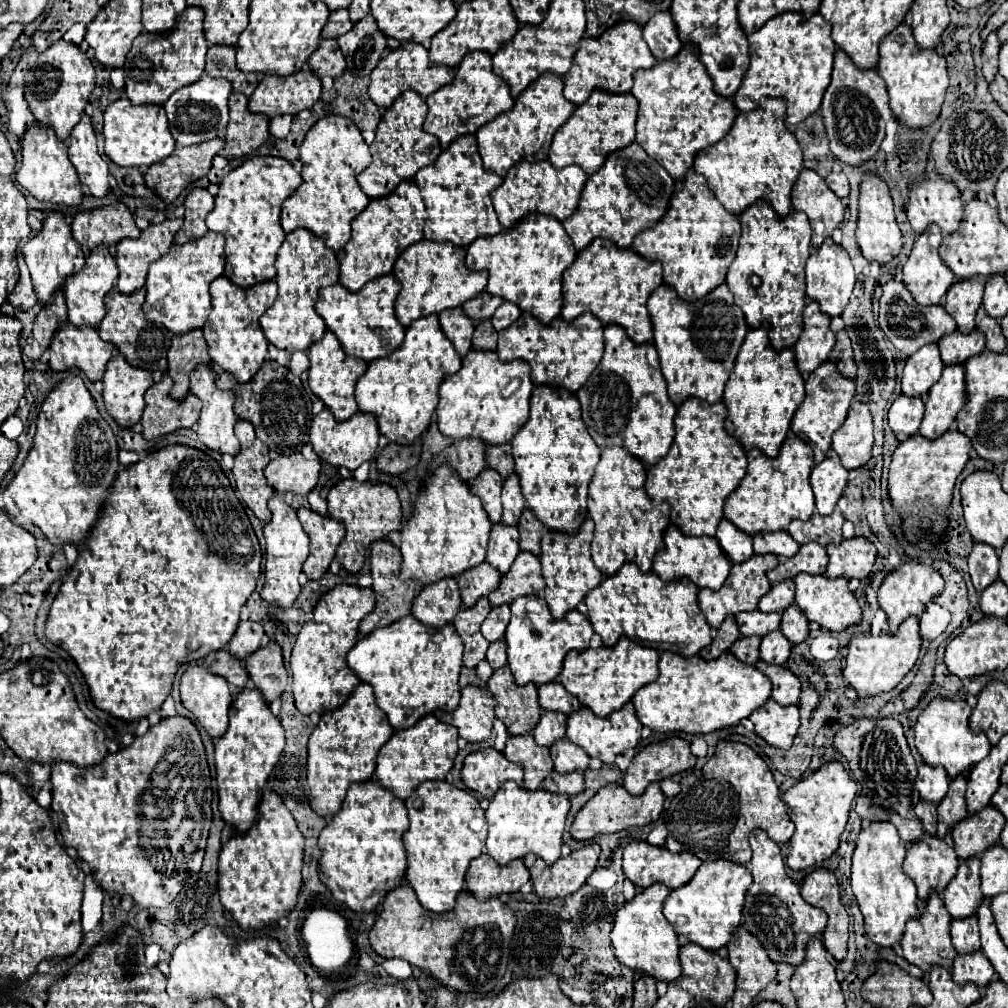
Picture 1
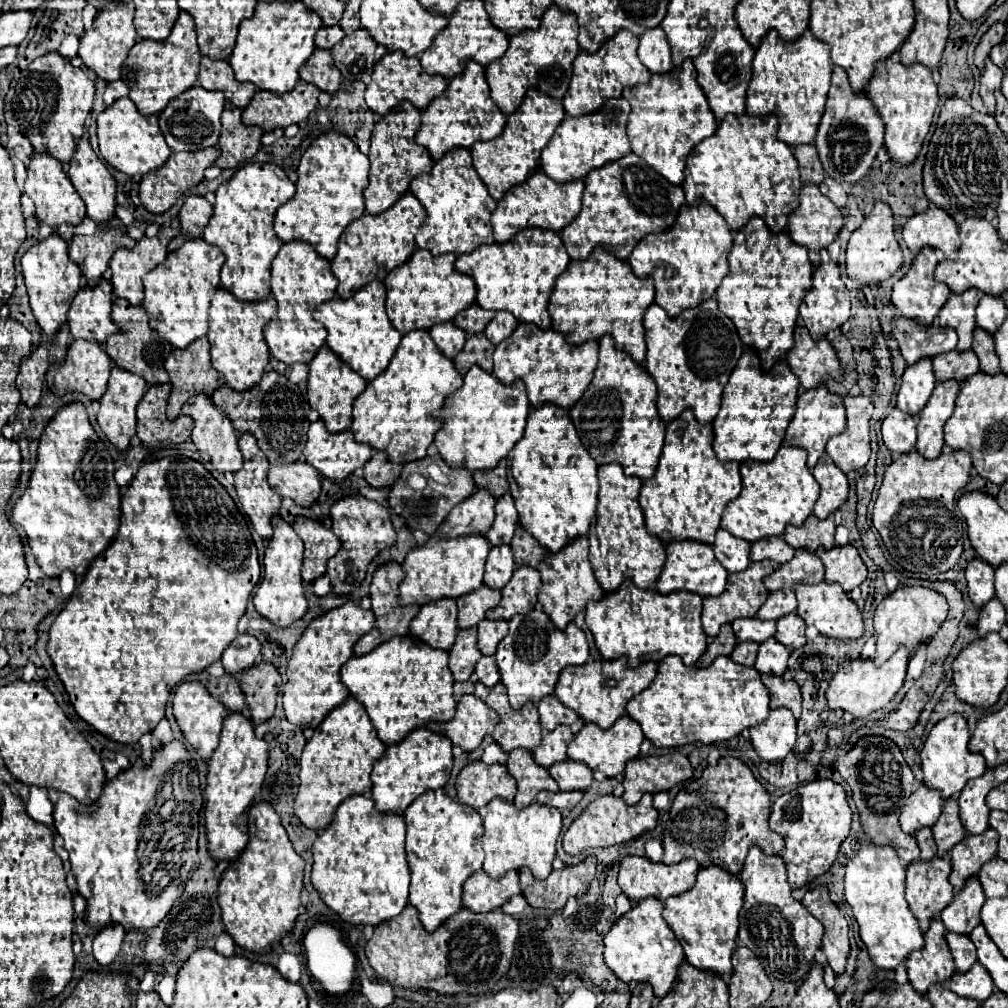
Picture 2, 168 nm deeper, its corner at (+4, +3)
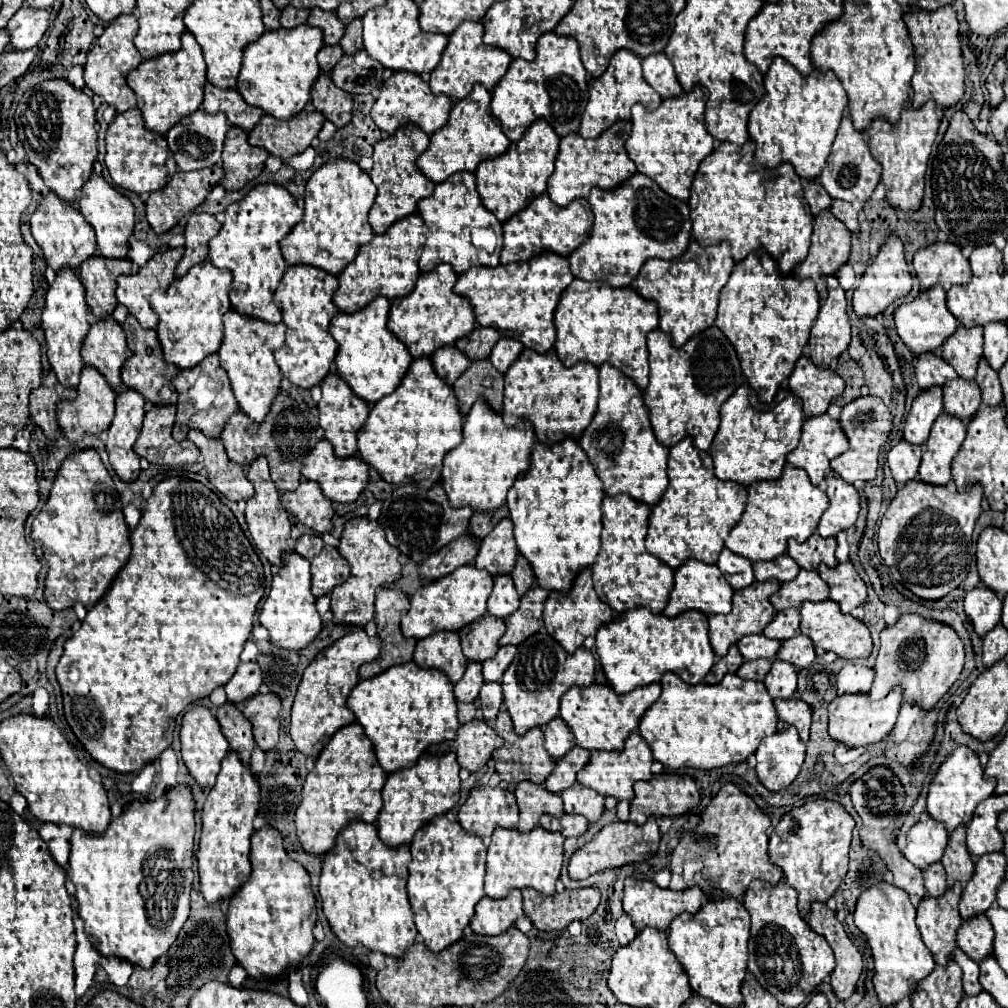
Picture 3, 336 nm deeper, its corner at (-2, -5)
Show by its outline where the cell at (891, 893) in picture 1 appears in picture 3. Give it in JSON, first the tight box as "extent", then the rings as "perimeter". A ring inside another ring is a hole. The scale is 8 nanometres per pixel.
{"extent":[853,883,935,1007],"perimeter":[[[881,883],[861,893],[853,917],[855,927],[867,937],[867,943],[875,959],[873,985],[877,997],[885,1007],[897,1005],[903,997],[909,997],[917,989],[917,983],[935,969],[933,955],[925,947],[921,933],[915,925],[913,903],[909,895],[905,895],[905,891],[901,891],[899,887]]]}

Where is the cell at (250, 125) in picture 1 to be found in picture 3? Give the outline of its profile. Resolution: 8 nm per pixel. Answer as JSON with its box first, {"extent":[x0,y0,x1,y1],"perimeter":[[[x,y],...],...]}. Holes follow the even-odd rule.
{"extent":[221,127,269,191],"perimeter":[[[229,127],[223,147],[223,169],[225,177],[221,185],[227,191],[243,189],[249,181],[253,181],[265,165],[269,153],[261,147],[251,147],[247,143],[247,133],[239,127]]]}

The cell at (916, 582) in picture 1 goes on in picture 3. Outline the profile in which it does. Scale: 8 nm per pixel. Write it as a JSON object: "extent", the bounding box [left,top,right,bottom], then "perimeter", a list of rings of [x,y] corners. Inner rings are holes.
{"extent":[869,615,963,711],"perimeter":[[[903,615],[893,627],[881,631],[881,647],[873,667],[875,681],[869,697],[883,699],[893,687],[901,687],[903,703],[915,703],[923,711],[931,711],[959,679],[963,659],[963,643],[951,627],[927,621],[919,615]]]}

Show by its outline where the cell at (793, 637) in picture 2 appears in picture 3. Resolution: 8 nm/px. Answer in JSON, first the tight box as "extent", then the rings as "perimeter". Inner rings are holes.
{"extent":[777,635,815,669],"perimeter":[[[795,635],[793,639],[781,643],[781,649],[777,651],[777,659],[787,661],[797,669],[805,669],[815,659],[815,647],[805,635]]]}

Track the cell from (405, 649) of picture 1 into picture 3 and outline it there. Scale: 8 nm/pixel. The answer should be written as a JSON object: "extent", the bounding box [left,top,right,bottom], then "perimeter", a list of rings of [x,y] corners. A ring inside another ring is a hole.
{"extent":[347,661,457,775],"perimeter":[[[413,661],[395,665],[381,675],[361,681],[349,695],[347,707],[373,743],[377,763],[387,775],[413,765],[433,743],[457,737],[457,703],[451,681],[437,669],[421,669]]]}

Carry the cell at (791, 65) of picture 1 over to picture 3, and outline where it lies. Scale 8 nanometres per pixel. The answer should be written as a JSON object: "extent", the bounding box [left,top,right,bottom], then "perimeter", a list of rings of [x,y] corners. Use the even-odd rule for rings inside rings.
{"extent":[749,57,847,179],"perimeter":[[[777,57],[765,75],[765,91],[765,97],[749,113],[749,139],[755,143],[757,163],[767,169],[791,163],[801,179],[817,179],[847,111],[845,89],[831,73],[817,73],[813,69],[809,77],[803,77],[793,65]]]}

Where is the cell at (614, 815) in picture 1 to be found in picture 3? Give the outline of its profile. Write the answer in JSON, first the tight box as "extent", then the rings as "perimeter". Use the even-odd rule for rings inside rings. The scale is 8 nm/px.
{"extent":[569,817,661,881],"perimeter":[[[649,817],[645,825],[633,825],[633,823],[617,821],[613,825],[603,827],[583,849],[579,849],[571,857],[569,877],[573,881],[581,881],[581,879],[587,879],[591,875],[599,873],[599,871],[605,871],[605,869],[617,869],[617,867],[623,867],[629,863],[645,861],[657,853],[659,841],[661,841],[661,835],[659,835],[659,827],[657,827],[655,817]]]}

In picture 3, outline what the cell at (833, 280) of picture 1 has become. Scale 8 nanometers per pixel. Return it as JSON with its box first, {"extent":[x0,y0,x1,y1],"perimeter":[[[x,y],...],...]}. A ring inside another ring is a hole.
{"extent":[809,277,851,369],"perimeter":[[[835,277],[827,279],[827,287],[829,297],[821,303],[817,323],[811,329],[809,337],[809,359],[813,359],[819,369],[831,367],[833,359],[839,359],[851,341],[845,291]]]}

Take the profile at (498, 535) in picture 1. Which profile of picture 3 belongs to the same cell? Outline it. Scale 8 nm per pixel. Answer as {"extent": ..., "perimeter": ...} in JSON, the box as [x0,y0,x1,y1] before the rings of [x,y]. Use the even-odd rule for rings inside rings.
{"extent":[487,577,519,619],"perimeter":[[[497,577],[493,585],[493,593],[489,597],[487,615],[497,619],[507,619],[519,607],[519,595],[513,587],[511,577]]]}

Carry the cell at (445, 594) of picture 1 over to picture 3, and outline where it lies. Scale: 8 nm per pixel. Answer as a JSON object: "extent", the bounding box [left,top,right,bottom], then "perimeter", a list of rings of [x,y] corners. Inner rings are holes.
{"extent":[413,631,467,683],"perimeter":[[[439,631],[417,641],[413,661],[423,669],[443,671],[451,683],[461,681],[467,667],[467,659],[455,631]]]}

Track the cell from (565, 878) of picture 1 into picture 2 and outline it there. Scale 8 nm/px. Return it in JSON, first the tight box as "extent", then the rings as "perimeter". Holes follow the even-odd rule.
{"extent":[519,857,595,909],"perimeter":[[[585,857],[577,865],[565,865],[563,869],[551,871],[547,879],[535,879],[531,871],[523,867],[519,871],[521,891],[531,907],[543,909],[561,909],[565,907],[569,895],[577,895],[579,891],[587,891],[593,875],[595,875],[595,857]]]}

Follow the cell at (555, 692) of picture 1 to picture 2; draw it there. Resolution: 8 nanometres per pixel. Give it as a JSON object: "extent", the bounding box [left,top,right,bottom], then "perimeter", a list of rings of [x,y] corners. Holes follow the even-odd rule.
{"extent":[537,695,579,731],"perimeter":[[[555,695],[541,699],[537,703],[537,707],[539,707],[539,715],[541,715],[541,727],[545,731],[555,729],[555,725],[559,725],[559,723],[571,725],[571,723],[579,721],[579,715],[575,715],[575,711],[571,711],[569,707],[563,707],[563,703],[559,703],[559,699]]]}

